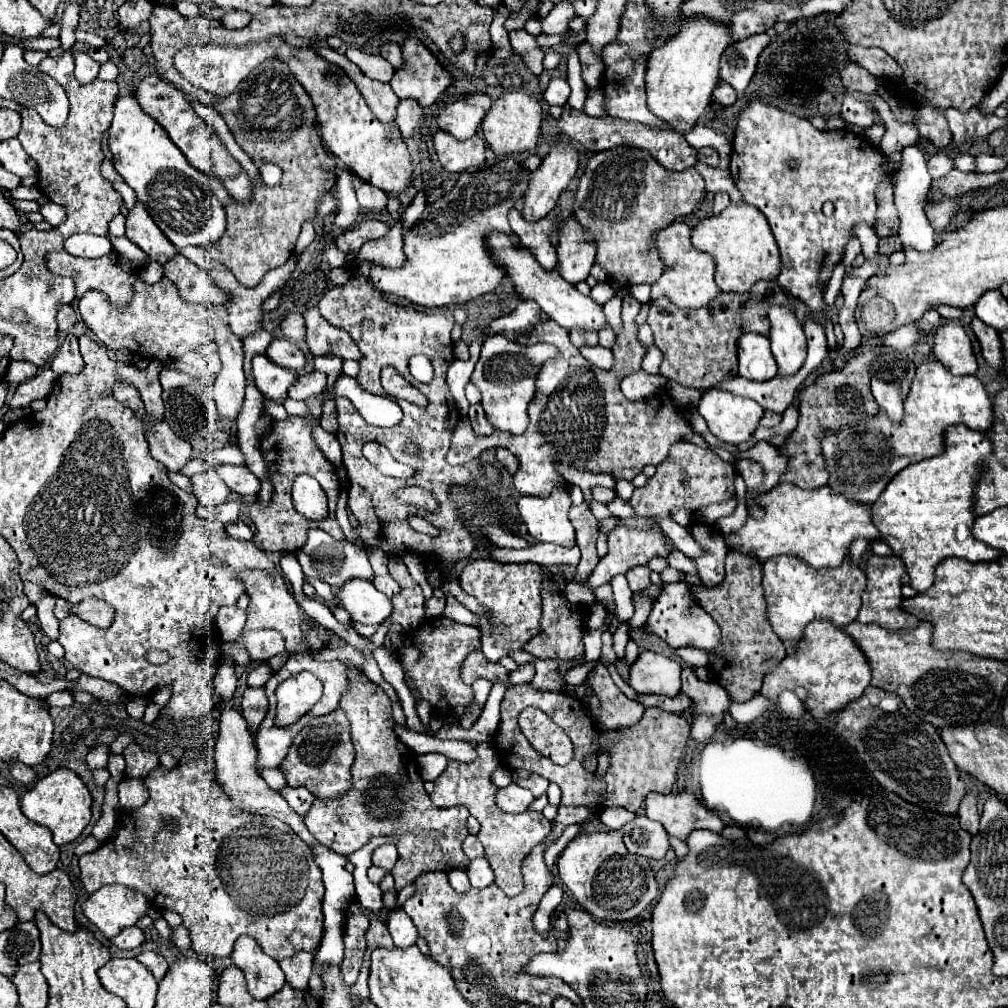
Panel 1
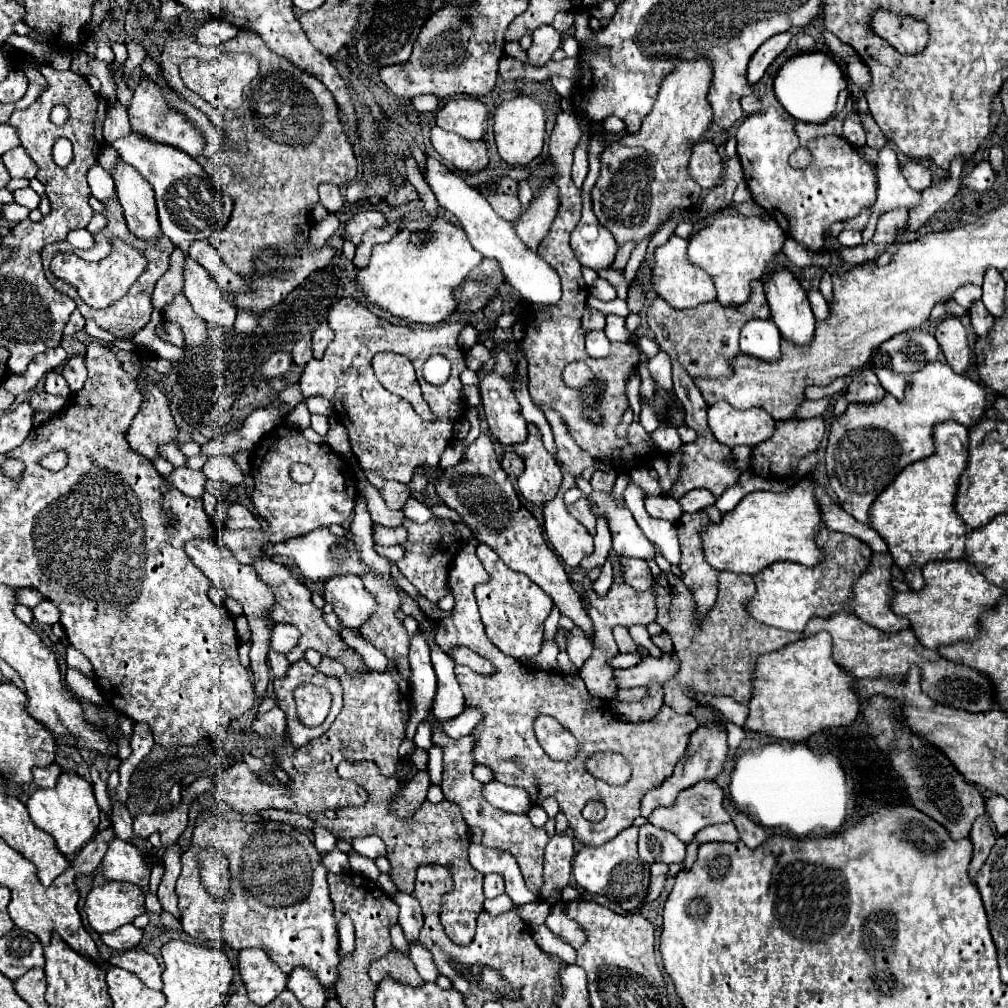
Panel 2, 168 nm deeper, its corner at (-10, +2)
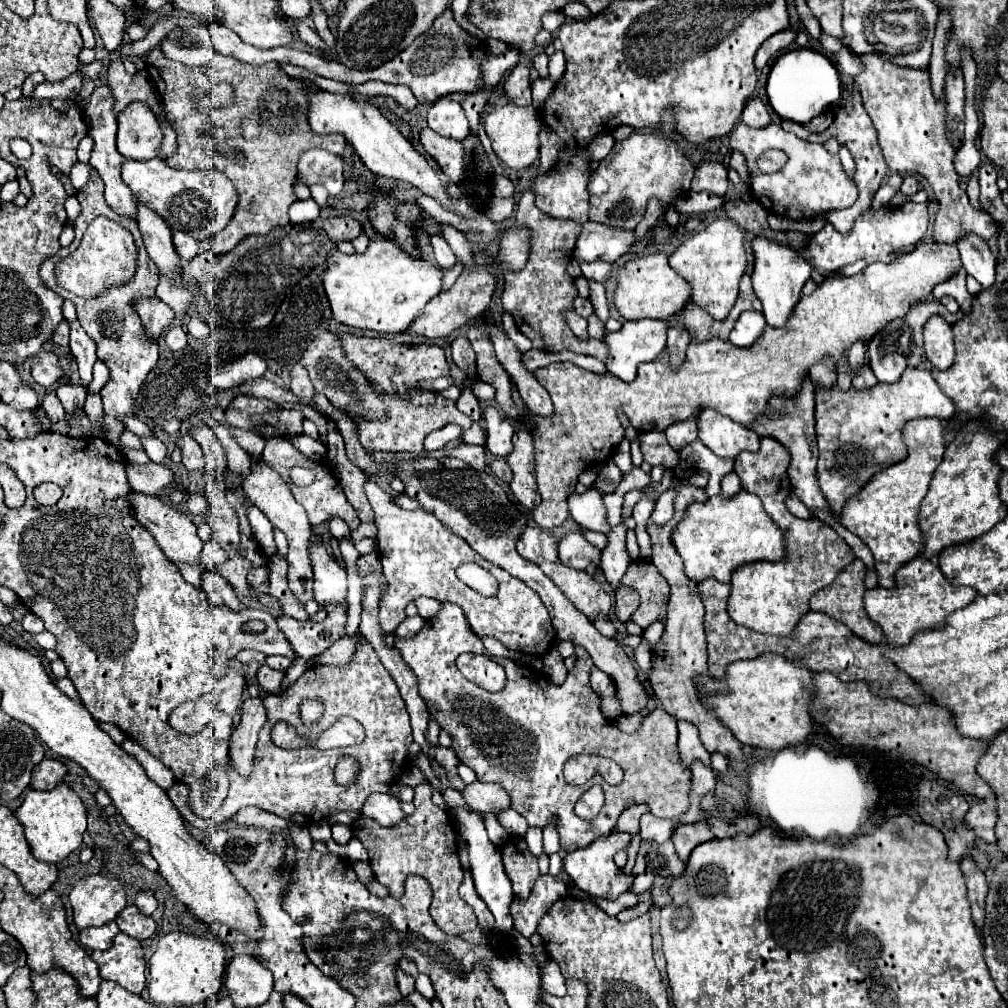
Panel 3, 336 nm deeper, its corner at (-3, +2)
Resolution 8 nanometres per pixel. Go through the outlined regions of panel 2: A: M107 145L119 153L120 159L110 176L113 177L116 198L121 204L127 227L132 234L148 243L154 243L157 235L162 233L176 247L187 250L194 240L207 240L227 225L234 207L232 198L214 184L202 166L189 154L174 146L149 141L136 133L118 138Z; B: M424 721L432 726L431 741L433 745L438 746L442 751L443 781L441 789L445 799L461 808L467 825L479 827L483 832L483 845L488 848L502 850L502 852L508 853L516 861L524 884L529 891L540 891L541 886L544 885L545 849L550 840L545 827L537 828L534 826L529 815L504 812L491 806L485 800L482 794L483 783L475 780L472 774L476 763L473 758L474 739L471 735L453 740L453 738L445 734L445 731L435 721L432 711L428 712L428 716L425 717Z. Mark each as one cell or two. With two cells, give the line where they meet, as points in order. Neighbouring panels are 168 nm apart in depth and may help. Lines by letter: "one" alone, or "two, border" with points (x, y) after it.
A: two, border (120, 159), (128, 163), (152, 187), (160, 232)
B: one

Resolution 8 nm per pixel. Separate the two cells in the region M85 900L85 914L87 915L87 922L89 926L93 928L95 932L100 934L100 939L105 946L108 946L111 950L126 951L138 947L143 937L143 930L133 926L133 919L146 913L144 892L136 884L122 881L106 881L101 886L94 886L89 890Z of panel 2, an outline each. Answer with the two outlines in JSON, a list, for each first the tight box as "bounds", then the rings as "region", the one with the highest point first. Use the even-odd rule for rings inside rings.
[{"bounds":[85,881,146,932],"region":[[[106,881],[89,890],[85,900],[87,922],[95,932],[114,932],[146,913],[144,892],[136,884]]]},{"bounds":[100,923,143,951],"region":[[[130,923],[120,926],[114,932],[101,933],[100,937],[101,942],[111,950],[126,951],[138,947],[143,937],[143,930]]]}]

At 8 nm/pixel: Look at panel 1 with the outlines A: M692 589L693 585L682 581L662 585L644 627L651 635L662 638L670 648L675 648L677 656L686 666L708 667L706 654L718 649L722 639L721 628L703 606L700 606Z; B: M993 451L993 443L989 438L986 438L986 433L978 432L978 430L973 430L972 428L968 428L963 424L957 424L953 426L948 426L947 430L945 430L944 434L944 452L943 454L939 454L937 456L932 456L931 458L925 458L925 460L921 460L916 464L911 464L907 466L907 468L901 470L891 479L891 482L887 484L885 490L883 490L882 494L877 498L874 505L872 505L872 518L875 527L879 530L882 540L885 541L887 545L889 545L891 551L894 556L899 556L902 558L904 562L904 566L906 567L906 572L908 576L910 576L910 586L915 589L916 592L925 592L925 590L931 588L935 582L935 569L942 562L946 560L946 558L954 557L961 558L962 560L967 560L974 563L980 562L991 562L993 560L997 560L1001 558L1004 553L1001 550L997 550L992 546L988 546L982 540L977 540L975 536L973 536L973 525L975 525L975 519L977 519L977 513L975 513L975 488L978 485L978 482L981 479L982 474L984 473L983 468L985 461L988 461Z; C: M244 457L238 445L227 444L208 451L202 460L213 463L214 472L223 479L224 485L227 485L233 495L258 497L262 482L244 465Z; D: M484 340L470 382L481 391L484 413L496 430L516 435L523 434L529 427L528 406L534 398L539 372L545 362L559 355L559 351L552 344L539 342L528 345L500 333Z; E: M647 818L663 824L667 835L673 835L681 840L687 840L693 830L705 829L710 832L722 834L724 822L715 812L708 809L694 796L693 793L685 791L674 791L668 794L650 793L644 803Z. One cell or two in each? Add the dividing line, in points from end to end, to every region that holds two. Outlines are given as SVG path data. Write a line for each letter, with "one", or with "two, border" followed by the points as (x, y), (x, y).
A: two, border (676, 649), (678, 647), (691, 646), (701, 649), (705, 654)
B: one
C: two, border (213, 464), (222, 462), (243, 465)
D: one
E: one

